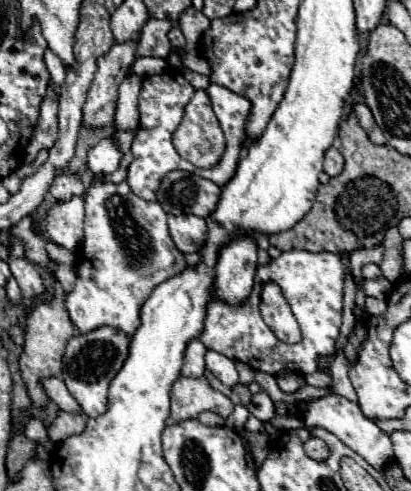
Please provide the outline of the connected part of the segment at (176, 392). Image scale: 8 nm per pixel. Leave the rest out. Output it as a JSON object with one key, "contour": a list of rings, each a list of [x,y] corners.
{"contour":[[[177,378],[171,388],[171,420],[179,424],[197,418],[205,410],[227,418],[233,412],[233,402],[215,392],[205,378]]]}

